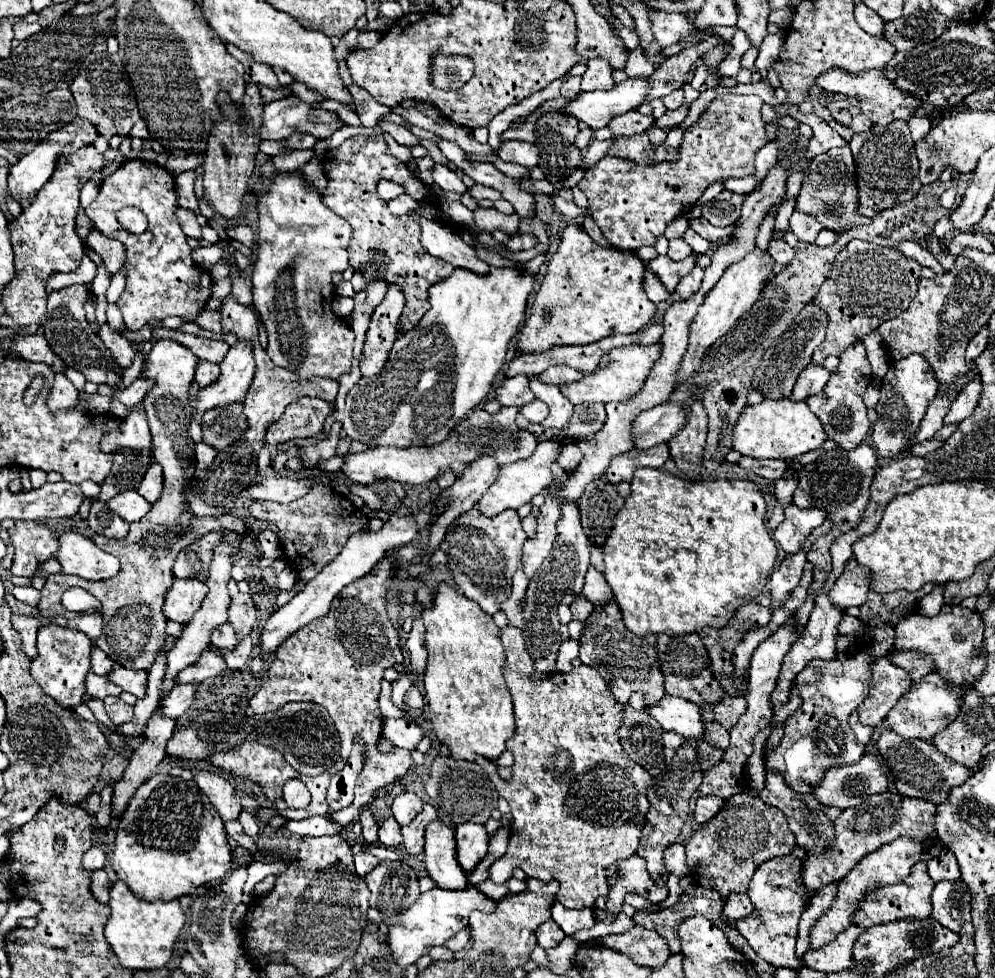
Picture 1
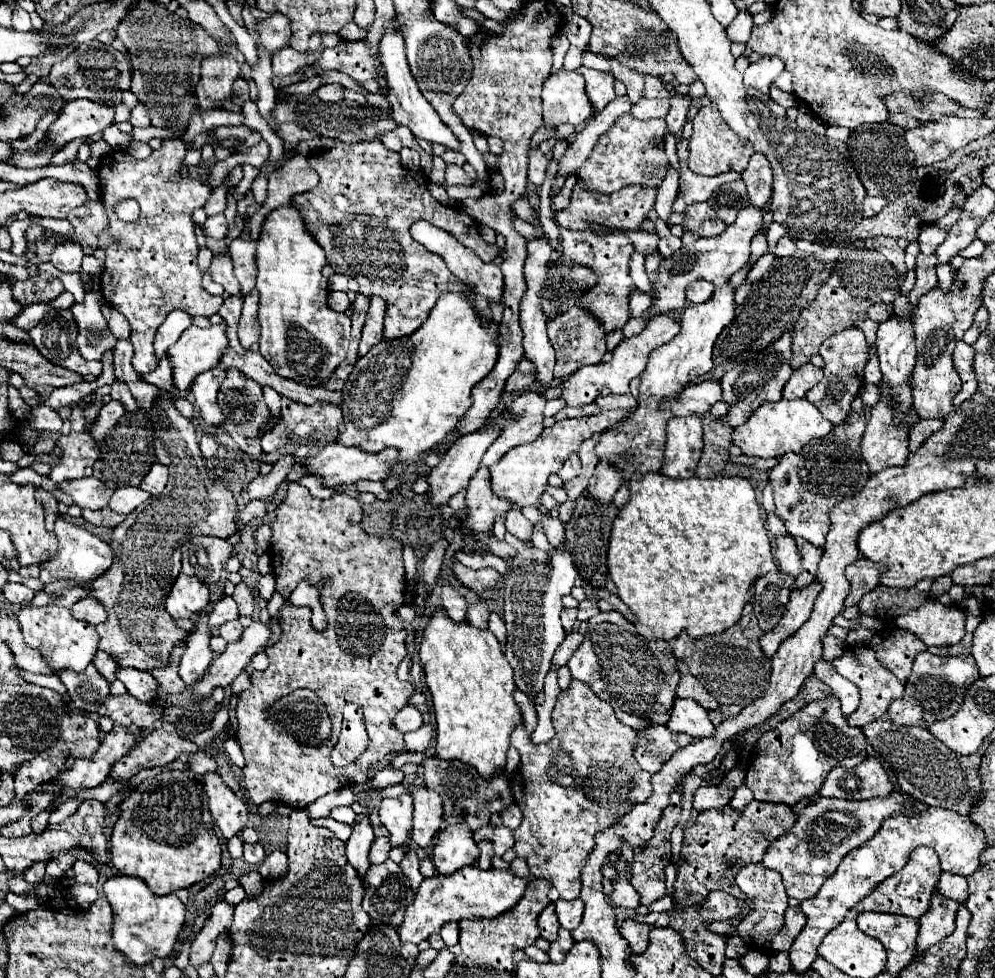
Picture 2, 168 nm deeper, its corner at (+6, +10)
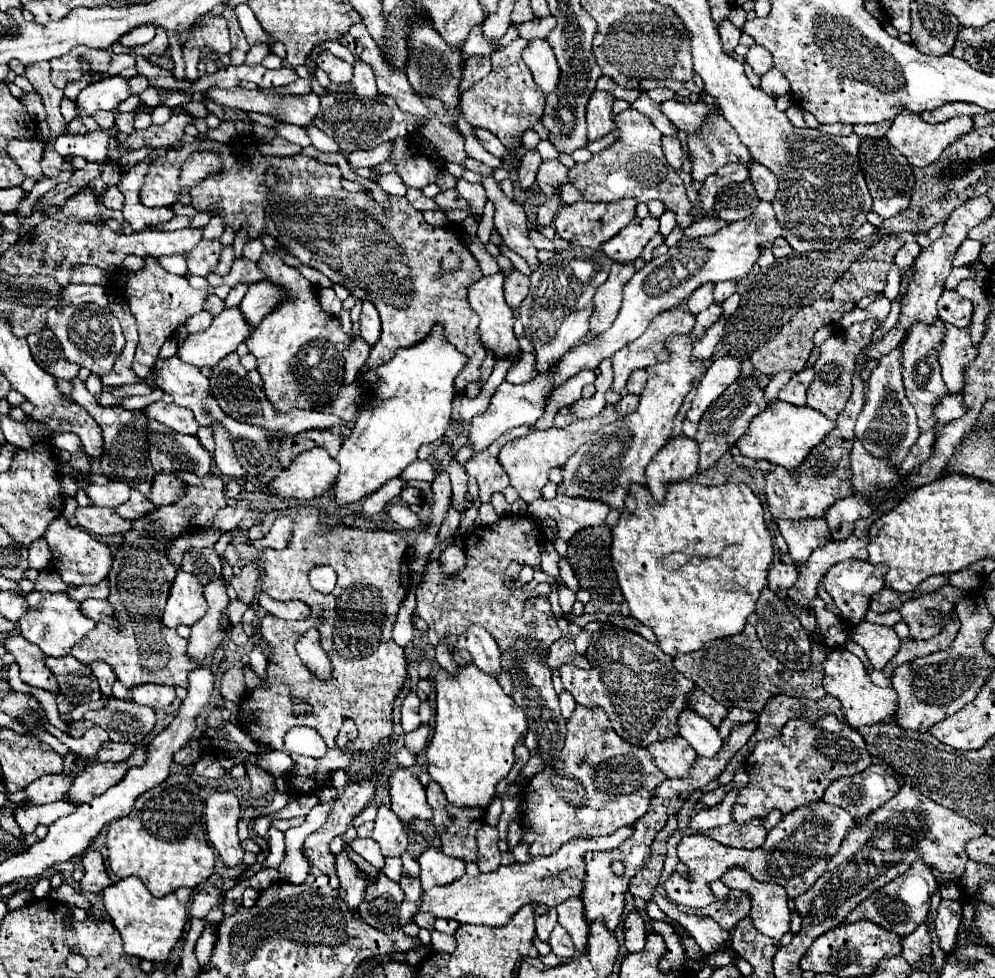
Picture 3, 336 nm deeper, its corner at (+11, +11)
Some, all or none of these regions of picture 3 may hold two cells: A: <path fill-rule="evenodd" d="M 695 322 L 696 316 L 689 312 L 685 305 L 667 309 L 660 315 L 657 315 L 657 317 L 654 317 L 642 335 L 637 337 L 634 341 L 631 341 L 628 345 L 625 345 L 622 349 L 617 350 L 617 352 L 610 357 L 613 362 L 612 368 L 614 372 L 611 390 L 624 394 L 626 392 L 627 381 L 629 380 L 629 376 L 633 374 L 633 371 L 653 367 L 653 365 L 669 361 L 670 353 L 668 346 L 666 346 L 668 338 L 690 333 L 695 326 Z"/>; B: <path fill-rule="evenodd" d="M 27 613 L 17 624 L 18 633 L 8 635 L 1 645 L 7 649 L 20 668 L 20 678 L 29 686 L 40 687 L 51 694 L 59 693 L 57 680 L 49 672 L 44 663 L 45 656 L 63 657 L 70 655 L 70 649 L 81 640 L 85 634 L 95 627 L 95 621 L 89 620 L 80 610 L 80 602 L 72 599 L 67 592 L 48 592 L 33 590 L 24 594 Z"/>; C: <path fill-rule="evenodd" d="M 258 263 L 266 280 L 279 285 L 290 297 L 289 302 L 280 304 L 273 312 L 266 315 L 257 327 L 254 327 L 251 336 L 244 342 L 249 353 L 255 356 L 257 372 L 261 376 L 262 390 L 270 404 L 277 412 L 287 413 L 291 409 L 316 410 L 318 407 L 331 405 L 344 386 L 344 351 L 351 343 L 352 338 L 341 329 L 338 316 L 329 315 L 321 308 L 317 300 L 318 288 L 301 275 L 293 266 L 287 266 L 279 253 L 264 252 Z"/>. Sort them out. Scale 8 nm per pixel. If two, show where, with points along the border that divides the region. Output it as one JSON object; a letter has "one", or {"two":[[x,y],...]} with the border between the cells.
{"A":"one","B":{"two":[[18,631],[32,642],[46,655]]},"C":"one"}

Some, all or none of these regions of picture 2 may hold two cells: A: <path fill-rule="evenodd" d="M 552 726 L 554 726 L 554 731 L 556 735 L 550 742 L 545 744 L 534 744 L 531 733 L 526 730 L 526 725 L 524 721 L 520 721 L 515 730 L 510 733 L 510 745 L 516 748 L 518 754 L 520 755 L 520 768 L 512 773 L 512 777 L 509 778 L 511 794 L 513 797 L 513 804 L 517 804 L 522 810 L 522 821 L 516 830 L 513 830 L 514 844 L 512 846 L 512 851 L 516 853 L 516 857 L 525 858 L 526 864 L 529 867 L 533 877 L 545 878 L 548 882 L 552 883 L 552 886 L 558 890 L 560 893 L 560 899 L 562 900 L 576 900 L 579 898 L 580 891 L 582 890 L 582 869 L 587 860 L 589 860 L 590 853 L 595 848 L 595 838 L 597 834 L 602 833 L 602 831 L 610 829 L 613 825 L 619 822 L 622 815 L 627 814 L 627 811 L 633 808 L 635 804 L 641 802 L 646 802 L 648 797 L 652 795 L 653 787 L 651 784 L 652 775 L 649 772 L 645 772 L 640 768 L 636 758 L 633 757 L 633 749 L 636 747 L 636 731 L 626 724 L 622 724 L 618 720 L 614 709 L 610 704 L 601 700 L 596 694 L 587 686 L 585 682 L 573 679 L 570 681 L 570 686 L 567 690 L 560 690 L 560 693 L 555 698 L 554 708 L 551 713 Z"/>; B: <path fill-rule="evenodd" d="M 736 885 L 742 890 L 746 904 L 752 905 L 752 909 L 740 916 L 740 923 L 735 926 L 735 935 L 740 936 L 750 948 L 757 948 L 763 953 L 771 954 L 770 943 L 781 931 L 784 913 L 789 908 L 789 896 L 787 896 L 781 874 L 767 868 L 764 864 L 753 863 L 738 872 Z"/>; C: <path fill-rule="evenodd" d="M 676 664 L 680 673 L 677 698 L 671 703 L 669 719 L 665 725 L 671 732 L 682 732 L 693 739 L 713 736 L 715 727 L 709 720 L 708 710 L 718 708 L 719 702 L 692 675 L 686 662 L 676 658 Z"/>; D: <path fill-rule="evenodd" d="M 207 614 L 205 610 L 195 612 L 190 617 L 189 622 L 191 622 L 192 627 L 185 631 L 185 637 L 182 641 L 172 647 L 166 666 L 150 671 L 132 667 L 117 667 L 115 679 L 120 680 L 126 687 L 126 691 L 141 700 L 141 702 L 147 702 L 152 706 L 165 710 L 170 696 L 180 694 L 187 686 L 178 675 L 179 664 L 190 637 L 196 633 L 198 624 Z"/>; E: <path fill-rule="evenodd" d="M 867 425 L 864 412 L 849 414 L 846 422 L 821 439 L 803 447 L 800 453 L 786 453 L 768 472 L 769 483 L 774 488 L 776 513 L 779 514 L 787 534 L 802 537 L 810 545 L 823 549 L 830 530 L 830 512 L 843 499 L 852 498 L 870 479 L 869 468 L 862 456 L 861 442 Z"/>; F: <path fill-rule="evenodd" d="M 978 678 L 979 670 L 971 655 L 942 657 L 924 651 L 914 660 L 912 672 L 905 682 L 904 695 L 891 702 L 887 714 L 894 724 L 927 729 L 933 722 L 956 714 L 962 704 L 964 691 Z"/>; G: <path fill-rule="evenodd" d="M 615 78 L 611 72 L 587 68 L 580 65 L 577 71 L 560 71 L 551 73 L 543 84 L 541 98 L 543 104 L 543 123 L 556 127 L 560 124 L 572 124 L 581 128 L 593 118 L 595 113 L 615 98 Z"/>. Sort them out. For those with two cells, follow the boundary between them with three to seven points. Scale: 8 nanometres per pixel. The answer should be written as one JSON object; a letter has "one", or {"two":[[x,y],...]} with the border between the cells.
{"A":"one","B":"one","C":{"two":[[677,697],[691,697],[707,711]]},"D":{"two":[[150,671],[149,673],[156,685],[154,687],[154,696],[149,703]]},"E":"one","F":"one","G":{"two":[[577,71],[584,80],[585,92],[595,112]]}}

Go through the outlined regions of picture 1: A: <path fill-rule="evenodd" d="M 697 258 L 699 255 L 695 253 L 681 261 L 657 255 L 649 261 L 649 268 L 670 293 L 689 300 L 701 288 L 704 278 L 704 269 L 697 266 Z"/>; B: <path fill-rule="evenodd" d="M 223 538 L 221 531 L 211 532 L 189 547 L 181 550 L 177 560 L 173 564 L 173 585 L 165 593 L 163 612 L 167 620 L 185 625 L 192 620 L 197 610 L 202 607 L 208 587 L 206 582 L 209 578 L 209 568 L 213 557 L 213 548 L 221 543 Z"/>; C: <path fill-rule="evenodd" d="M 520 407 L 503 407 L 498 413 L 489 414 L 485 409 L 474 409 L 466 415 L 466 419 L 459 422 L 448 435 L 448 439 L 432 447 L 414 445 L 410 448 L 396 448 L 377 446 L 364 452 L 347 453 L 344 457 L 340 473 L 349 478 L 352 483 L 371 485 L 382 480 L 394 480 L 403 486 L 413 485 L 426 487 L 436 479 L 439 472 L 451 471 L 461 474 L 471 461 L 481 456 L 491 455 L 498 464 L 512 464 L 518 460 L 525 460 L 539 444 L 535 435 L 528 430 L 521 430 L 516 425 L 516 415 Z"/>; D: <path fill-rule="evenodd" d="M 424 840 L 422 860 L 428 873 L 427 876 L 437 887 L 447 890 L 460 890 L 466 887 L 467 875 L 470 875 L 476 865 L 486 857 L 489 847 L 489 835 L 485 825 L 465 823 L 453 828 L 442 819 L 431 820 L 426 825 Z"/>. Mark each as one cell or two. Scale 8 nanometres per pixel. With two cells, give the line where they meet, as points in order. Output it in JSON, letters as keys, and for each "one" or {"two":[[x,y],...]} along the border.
{"A":{"two":[[696,264],[675,286],[674,293]]},"B":{"two":[[174,578],[194,577],[204,583]]},"C":"one","D":{"two":[[454,828],[455,858],[467,874]]}}

